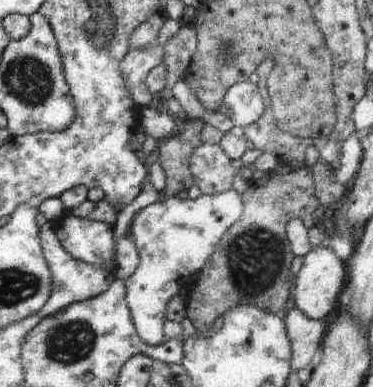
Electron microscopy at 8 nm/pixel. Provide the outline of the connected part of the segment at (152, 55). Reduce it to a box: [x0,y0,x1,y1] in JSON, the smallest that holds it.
[120,18,180,107]

